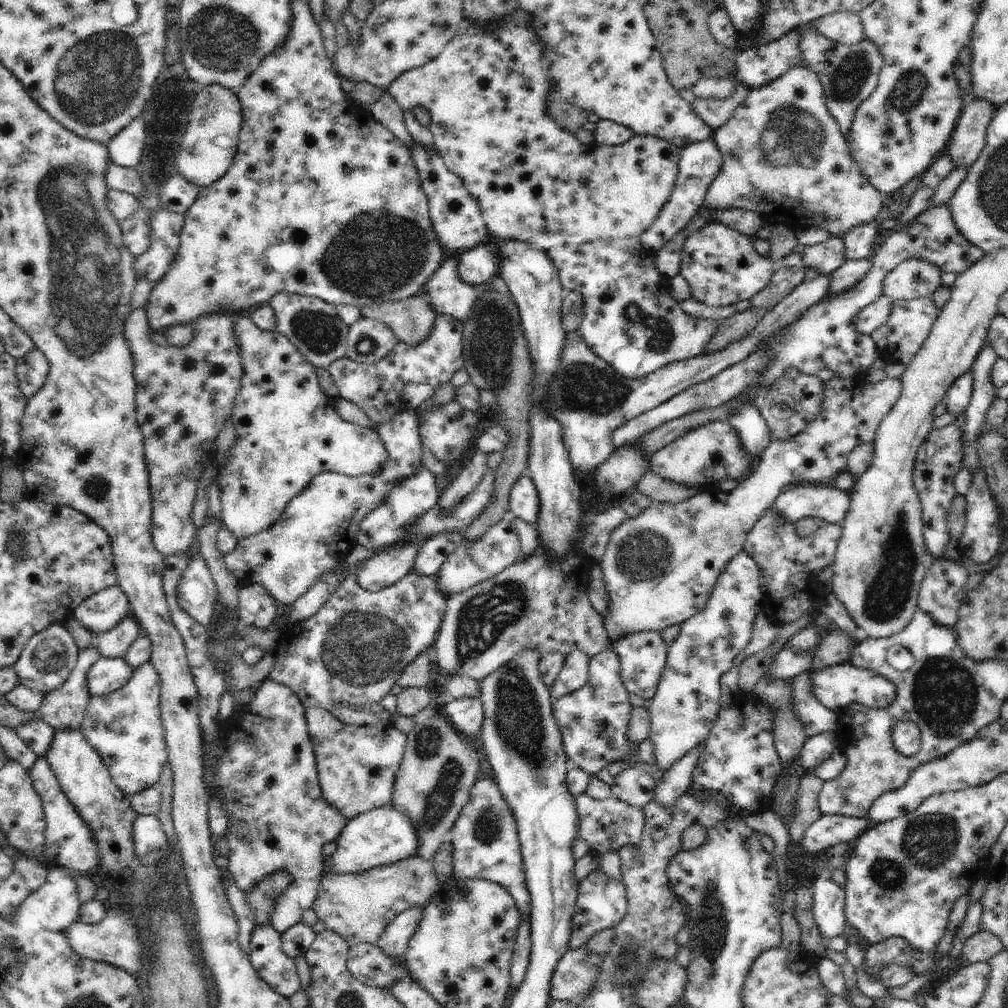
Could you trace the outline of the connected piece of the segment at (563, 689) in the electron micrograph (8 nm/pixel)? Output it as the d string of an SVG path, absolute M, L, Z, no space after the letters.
M578 648L568 652L562 671L558 674L554 685L549 688L551 702L554 703L562 696L580 690L590 676L590 664L590 654L586 654Z

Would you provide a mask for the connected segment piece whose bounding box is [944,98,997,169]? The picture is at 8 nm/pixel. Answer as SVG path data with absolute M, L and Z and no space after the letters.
M975 98L966 101L944 153L954 160L954 169L971 166L978 159L984 149L987 129L996 110L996 106L988 100Z

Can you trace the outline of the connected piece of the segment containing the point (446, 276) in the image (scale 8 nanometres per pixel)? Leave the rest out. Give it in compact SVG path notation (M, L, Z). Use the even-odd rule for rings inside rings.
M452 253L438 271L430 276L423 291L430 296L432 308L437 315L454 316L460 322L466 322L480 294L492 290L494 286L492 281L474 286L462 282L456 272L456 266L458 266L458 257L454 258Z

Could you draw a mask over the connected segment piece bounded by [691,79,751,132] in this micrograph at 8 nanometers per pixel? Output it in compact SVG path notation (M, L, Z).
M736 82L736 90L730 98L726 100L714 100L714 98L708 98L708 100L696 99L692 102L692 110L694 114L704 122L708 124L712 131L719 130L734 114L734 110L746 100L746 96L750 94L750 88L746 88L746 84L740 84Z

